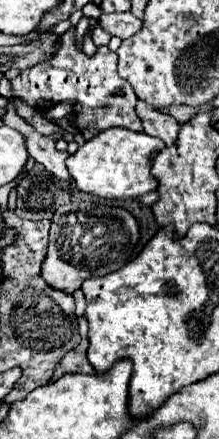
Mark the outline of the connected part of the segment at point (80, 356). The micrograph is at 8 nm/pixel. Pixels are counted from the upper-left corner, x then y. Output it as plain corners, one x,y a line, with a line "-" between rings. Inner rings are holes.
83,339
75,349
71,349
71,351
61,359
61,363
57,365
53,379
59,379
59,377
63,377
63,375
67,375
67,373
85,373
85,375
95,373
93,367
91,367
91,363
87,361
87,345
89,345
89,341

